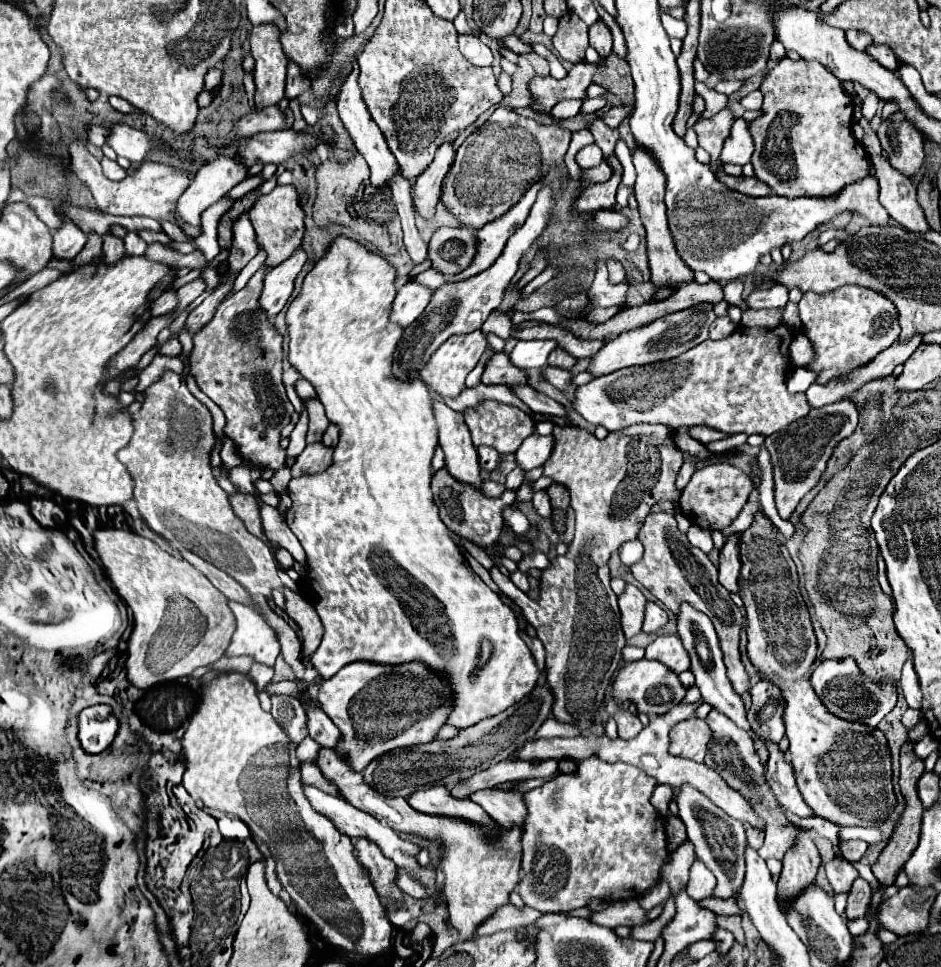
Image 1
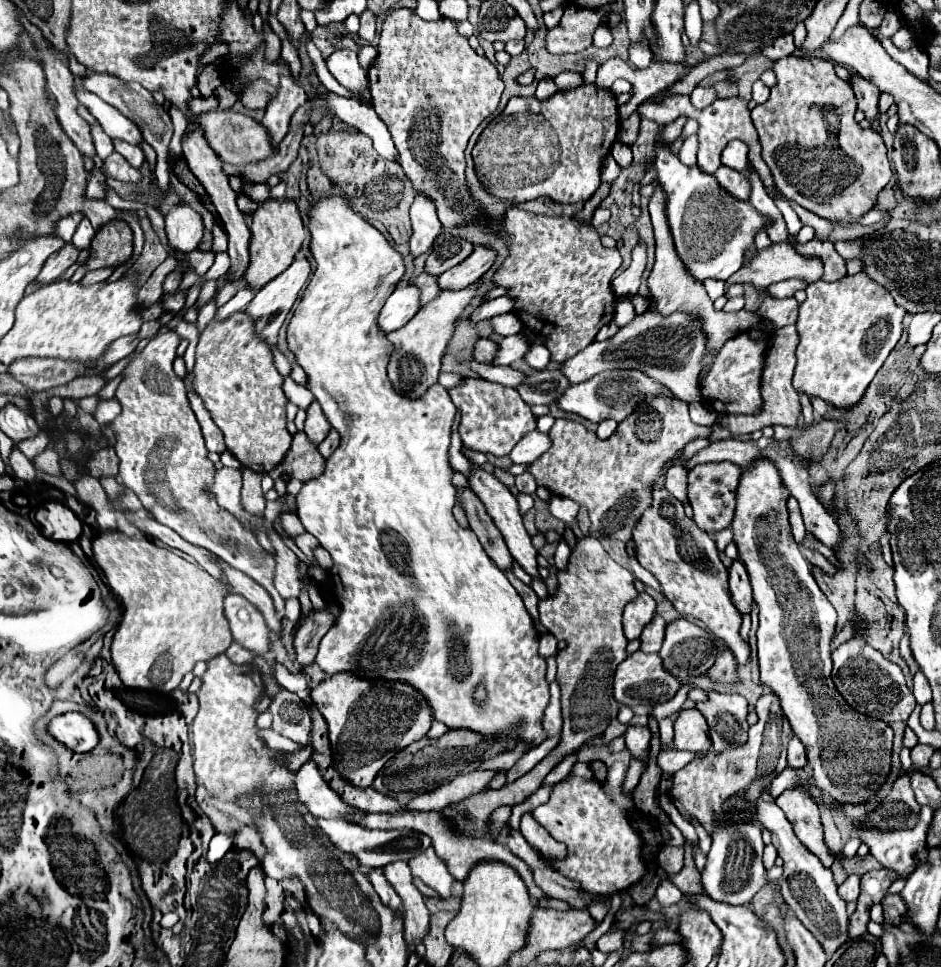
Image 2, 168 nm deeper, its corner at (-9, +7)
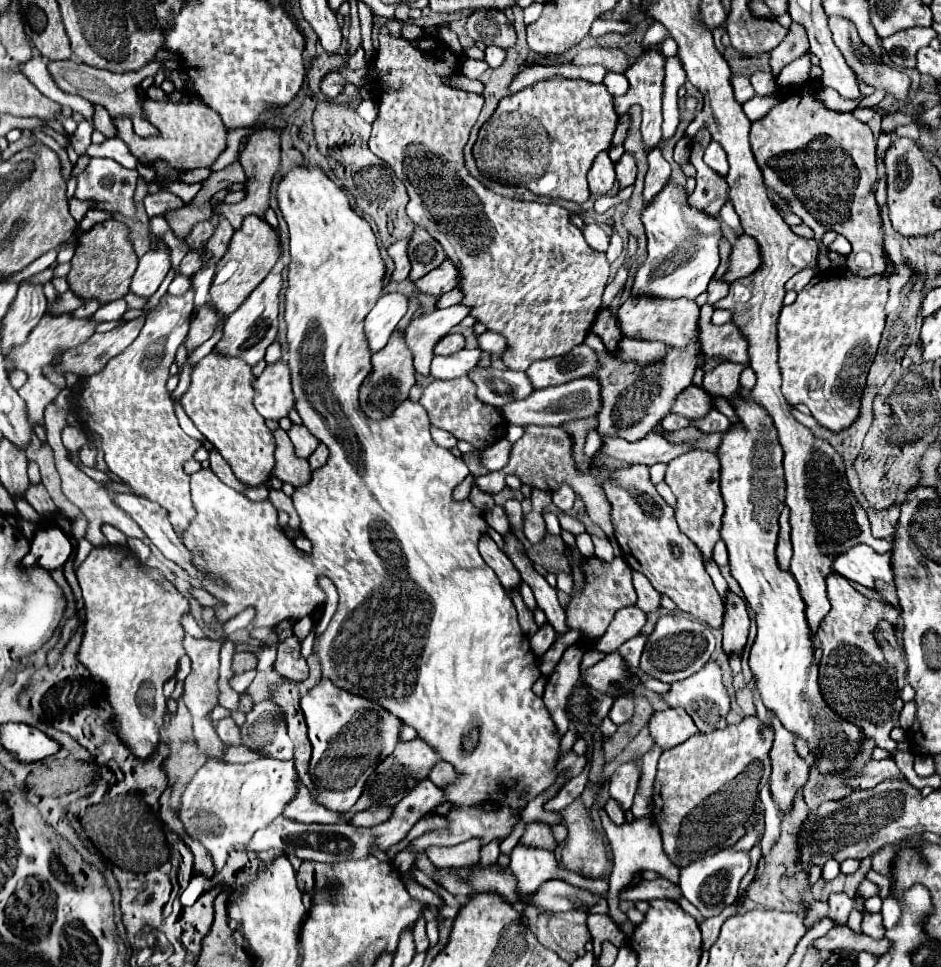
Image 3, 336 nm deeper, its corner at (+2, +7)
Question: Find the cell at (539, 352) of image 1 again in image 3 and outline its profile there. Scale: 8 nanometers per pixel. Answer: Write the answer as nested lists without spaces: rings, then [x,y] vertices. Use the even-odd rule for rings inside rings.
[[[480,348],[476,350],[460,350],[452,356],[434,356],[430,376],[434,380],[452,380],[458,376],[466,376],[480,360]]]

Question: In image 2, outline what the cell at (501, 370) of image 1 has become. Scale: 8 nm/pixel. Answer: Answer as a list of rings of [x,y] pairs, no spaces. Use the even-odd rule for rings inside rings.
[[[481,338],[479,342],[477,342],[477,348],[475,348],[475,360],[479,362],[479,364],[493,364],[493,354],[497,354],[497,344],[493,342],[493,340],[489,340],[489,338]]]

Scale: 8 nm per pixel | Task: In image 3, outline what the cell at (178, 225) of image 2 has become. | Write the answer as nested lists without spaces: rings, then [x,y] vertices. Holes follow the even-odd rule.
[[[158,240],[158,250],[150,250],[140,258],[138,270],[132,278],[130,292],[142,298],[150,298],[170,270],[170,248]]]

